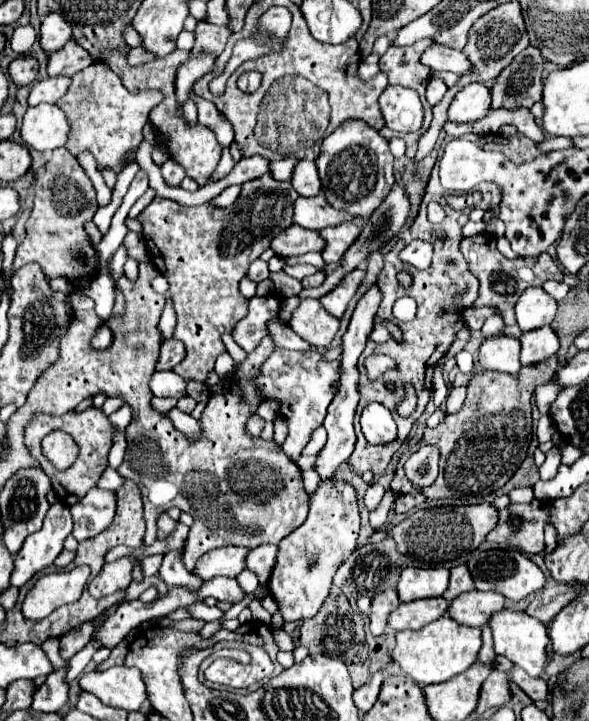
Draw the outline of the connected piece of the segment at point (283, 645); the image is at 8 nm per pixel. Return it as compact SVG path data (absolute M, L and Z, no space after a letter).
M273 630L273 640L275 640L275 644L279 646L279 650L289 650L289 652L293 652L293 648L295 648L291 636L287 636L287 632L283 632L283 630Z

